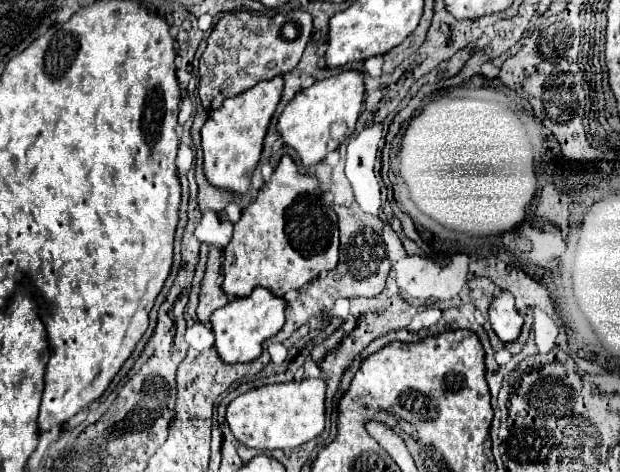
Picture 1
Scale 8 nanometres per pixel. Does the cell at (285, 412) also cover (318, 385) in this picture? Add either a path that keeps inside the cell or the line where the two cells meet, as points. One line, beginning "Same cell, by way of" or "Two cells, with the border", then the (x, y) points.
Same cell, by way of (295, 398)

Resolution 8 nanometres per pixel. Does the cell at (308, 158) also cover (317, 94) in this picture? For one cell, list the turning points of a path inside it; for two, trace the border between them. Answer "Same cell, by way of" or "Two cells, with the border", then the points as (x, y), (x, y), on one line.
Same cell, by way of (321, 104)

